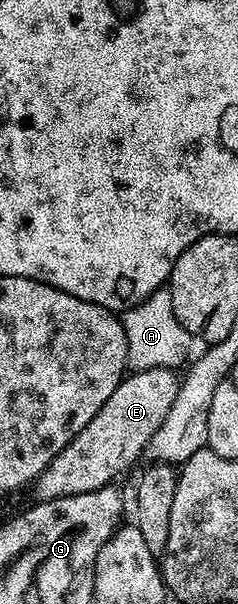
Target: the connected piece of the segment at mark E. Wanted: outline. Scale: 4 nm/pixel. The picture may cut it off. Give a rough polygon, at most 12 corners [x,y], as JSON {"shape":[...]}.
{"shape":[[139,369],[39,472],[38,501],[105,489],[147,452],[176,400]]}

